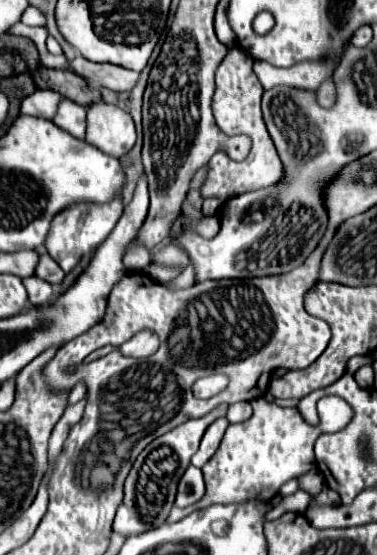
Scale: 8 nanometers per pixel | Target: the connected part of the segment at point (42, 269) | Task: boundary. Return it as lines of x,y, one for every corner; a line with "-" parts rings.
48,253
40,255
40,261
36,265
34,275
40,277
40,279
44,279
44,281
48,281
50,285
60,285
62,279
64,279
64,271
56,265
56,261

